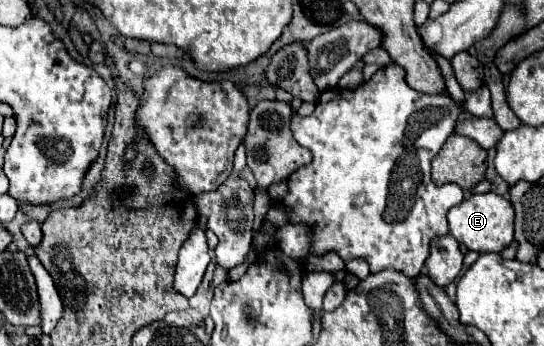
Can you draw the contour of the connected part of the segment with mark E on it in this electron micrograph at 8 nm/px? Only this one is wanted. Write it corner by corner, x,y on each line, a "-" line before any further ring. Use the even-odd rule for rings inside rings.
492,191
480,195
468,195
462,203
454,205
448,211
448,225
450,225
450,235
458,243
464,243
470,251
500,253
514,239
514,209
508,199

